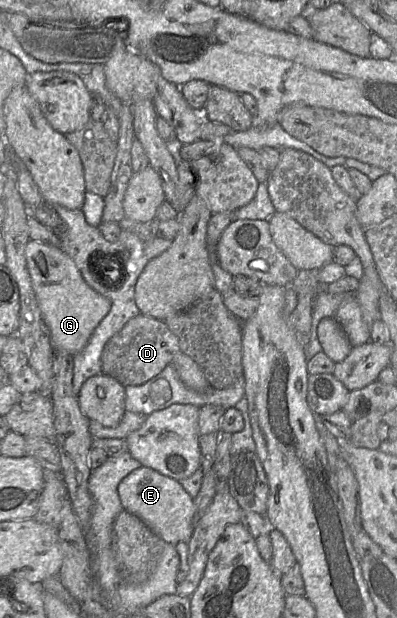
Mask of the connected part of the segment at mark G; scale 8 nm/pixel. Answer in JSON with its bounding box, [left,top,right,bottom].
[25,239,110,356]

